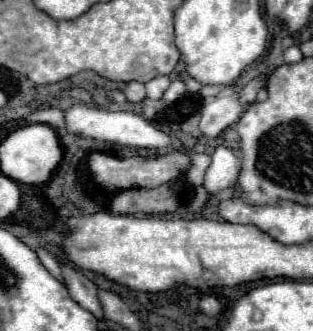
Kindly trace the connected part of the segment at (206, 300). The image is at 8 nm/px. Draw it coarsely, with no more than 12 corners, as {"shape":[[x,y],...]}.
{"shape":[[203,295],[199,311],[219,315],[221,303],[215,295]]}

